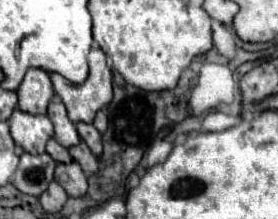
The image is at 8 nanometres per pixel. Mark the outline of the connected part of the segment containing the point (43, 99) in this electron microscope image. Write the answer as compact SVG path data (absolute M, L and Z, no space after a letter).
M28 69L16 93L18 93L20 111L32 113L32 115L46 113L46 107L54 97L50 73L44 69Z

